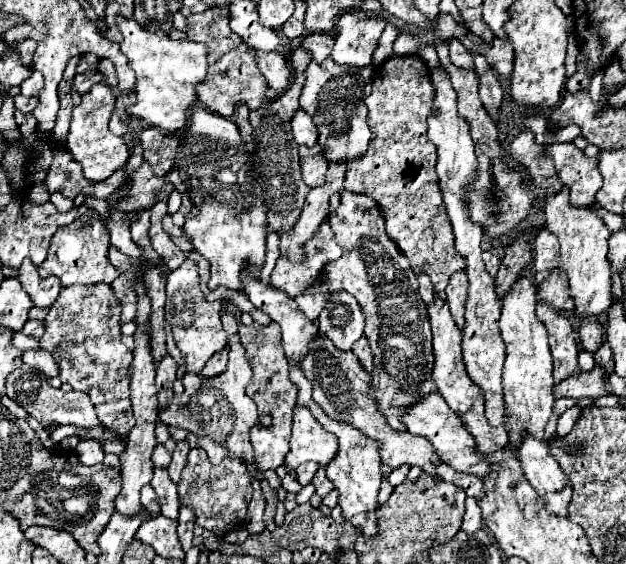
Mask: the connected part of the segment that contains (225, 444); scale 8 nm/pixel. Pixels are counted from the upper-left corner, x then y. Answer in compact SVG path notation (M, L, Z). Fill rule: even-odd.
M222 313L222 325L228 333L228 347L230 347L230 359L224 373L218 377L200 377L196 373L186 373L184 383L184 399L186 405L168 405L160 419L166 425L182 427L198 437L198 445L208 453L208 459L218 465L224 457L240 457L248 461L248 469L256 479L262 479L262 473L254 465L252 445L248 439L248 429L258 421L256 405L246 395L246 385L252 377L250 363L246 361L246 349L242 349L242 343L238 341L238 319L230 313Z

